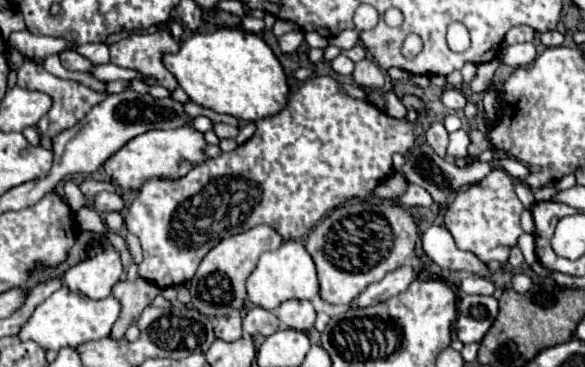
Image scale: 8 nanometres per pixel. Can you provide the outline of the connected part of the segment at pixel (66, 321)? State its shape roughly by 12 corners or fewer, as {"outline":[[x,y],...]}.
{"outline":[[62,286],[18,338],[44,350],[106,338],[120,302]]}

